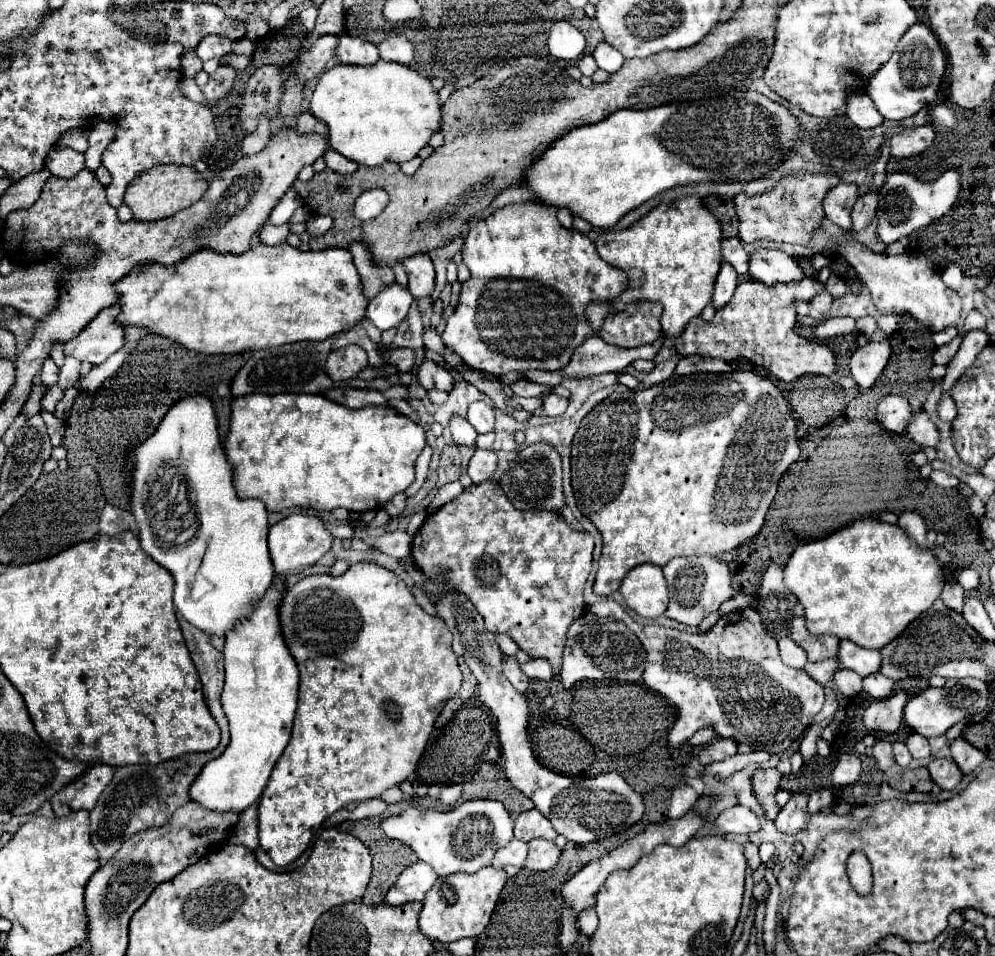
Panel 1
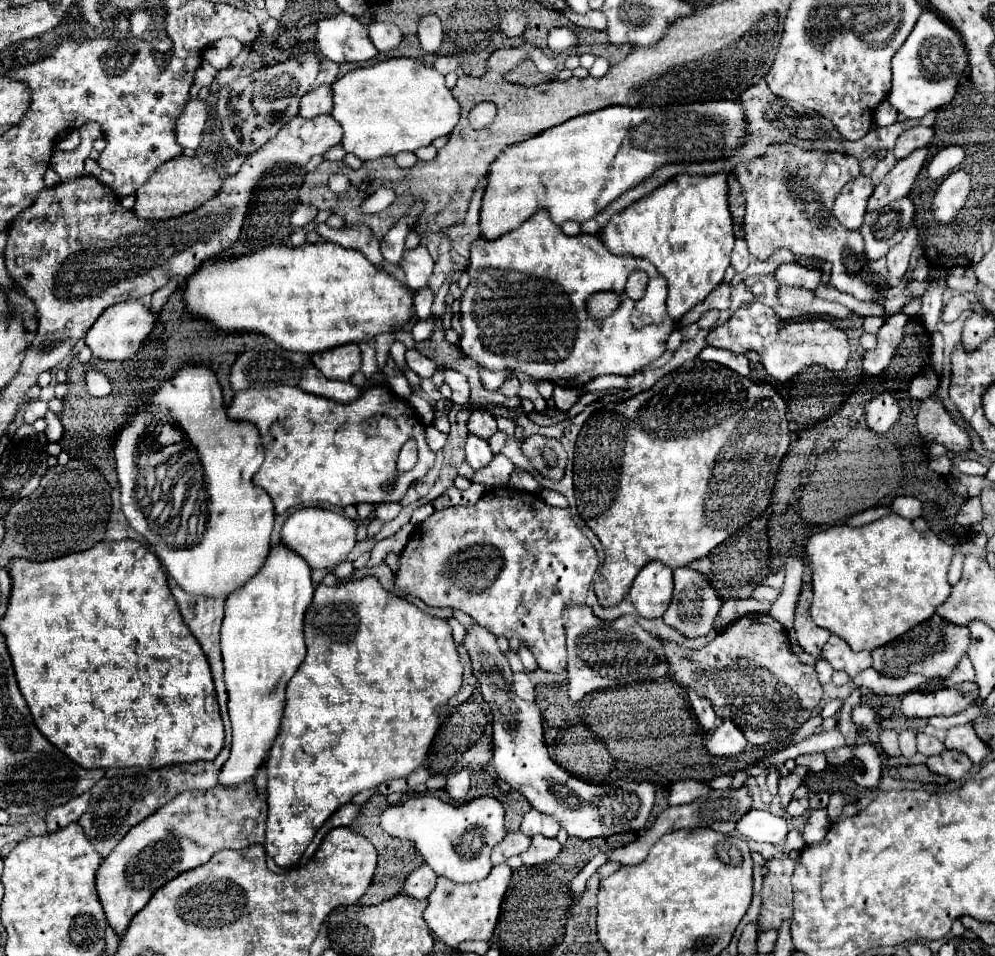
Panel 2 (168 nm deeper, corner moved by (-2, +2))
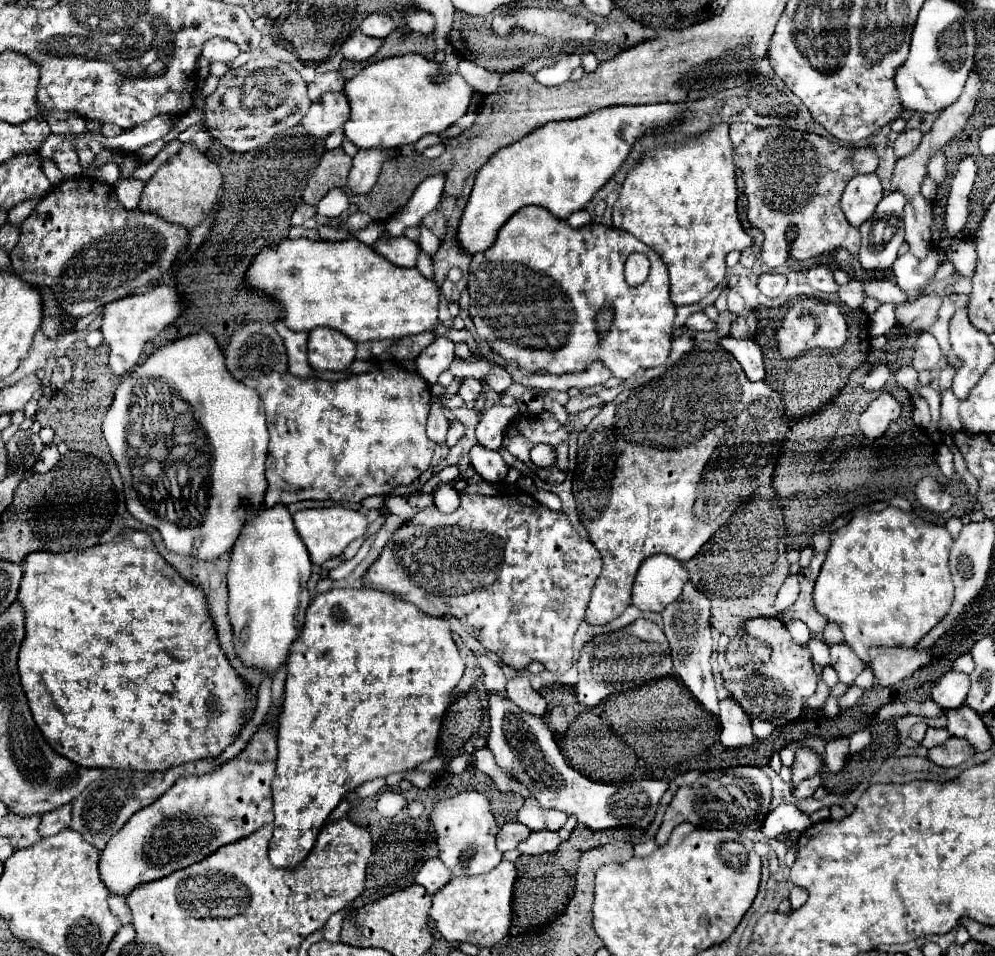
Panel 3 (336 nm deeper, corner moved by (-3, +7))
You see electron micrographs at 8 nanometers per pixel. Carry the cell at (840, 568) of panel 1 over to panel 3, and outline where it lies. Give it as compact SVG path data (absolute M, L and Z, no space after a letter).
M860 506L853 513L850 522L832 536L826 562L822 564L814 588L816 610L842 628L846 644L860 660L866 660L870 646L914 648L950 610L954 596L952 576L948 570L952 536L946 528L928 524L914 512L904 512L892 506L882 512L870 512Z

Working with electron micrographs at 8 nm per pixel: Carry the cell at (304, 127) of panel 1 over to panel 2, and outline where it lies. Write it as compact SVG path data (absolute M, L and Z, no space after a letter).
M321 85L315 91L303 95L299 115L305 119L315 119L319 115L329 115L333 107L331 95L329 95L329 85Z

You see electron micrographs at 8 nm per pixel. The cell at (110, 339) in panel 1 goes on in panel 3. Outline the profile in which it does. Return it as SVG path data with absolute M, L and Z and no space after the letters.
M160 284L146 294L132 294L104 306L102 334L104 342L110 346L110 368L114 374L122 376L138 364L140 352L146 342L156 338L168 324L172 324L180 316L180 312L184 310L182 302L182 294L176 286Z

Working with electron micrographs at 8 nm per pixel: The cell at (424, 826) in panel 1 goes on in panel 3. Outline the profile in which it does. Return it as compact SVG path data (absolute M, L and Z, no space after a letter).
M468 790L454 798L438 802L432 810L430 822L438 836L436 842L438 842L440 858L456 876L484 874L500 864L502 852L496 848L498 826L490 812L490 802L480 792Z

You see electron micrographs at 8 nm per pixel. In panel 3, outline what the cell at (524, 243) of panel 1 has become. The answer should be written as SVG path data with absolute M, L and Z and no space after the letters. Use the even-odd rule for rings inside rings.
M524 206L498 230L496 242L486 252L474 254L470 262L470 316L478 336L488 340L496 354L506 360L516 360L528 372L544 370L548 374L570 374L586 370L594 360L602 360L616 378L626 380L640 368L664 364L670 354L672 322L676 316L676 306L668 298L668 270L652 250L652 294L646 284L628 286L624 280L624 262L632 252L650 254L650 248L632 234L626 234L626 230L596 222L572 228L566 220L554 218L546 208ZM606 302L614 304L616 318L606 338L598 340L594 318Z

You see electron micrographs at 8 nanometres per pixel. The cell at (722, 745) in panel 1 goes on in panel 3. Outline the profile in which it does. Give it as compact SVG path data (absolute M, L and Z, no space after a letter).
M728 696L720 702L718 718L722 724L720 742L724 746L736 748L736 746L750 746L754 742L750 718L732 696Z

